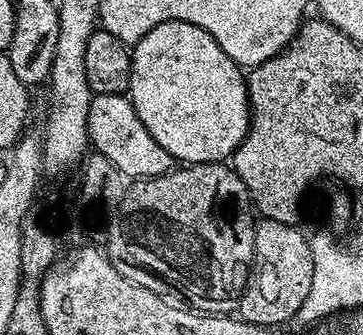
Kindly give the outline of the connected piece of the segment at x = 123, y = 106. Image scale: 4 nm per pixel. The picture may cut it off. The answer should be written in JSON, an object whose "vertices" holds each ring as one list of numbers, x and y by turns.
{"vertices":[[94,95,88,105,86,134,89,146,108,158,127,180,151,179,168,173,175,166,174,156,157,143,152,133,148,133,126,95]]}

